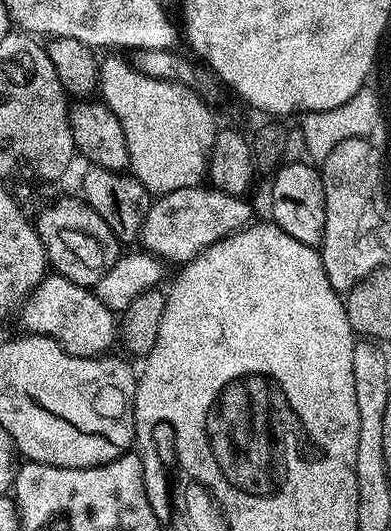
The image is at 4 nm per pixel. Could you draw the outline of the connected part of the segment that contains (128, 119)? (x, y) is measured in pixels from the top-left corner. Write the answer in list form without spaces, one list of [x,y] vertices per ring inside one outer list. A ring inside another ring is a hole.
[[[124,57],[105,58],[100,62],[100,96],[101,101],[115,114],[124,130],[127,140],[129,173],[140,179],[146,189],[155,195],[171,194],[180,188],[197,186],[207,177],[210,168],[210,154],[219,131],[214,126],[215,111],[211,109],[199,91],[190,89],[176,81],[153,79],[135,70]]]

